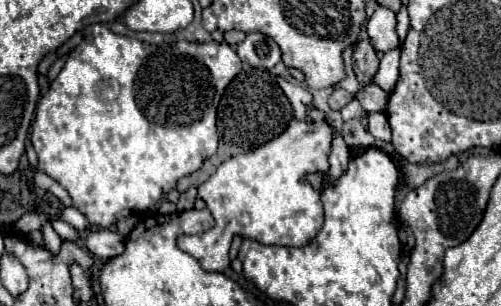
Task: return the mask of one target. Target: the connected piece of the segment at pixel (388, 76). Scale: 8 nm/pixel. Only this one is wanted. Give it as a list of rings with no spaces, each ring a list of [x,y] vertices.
[[[397,48],[391,50],[391,52],[387,52],[381,58],[379,70],[375,74],[375,84],[379,88],[383,88],[387,94],[391,94],[395,90],[395,84],[399,80],[399,56],[401,56],[401,52]]]

